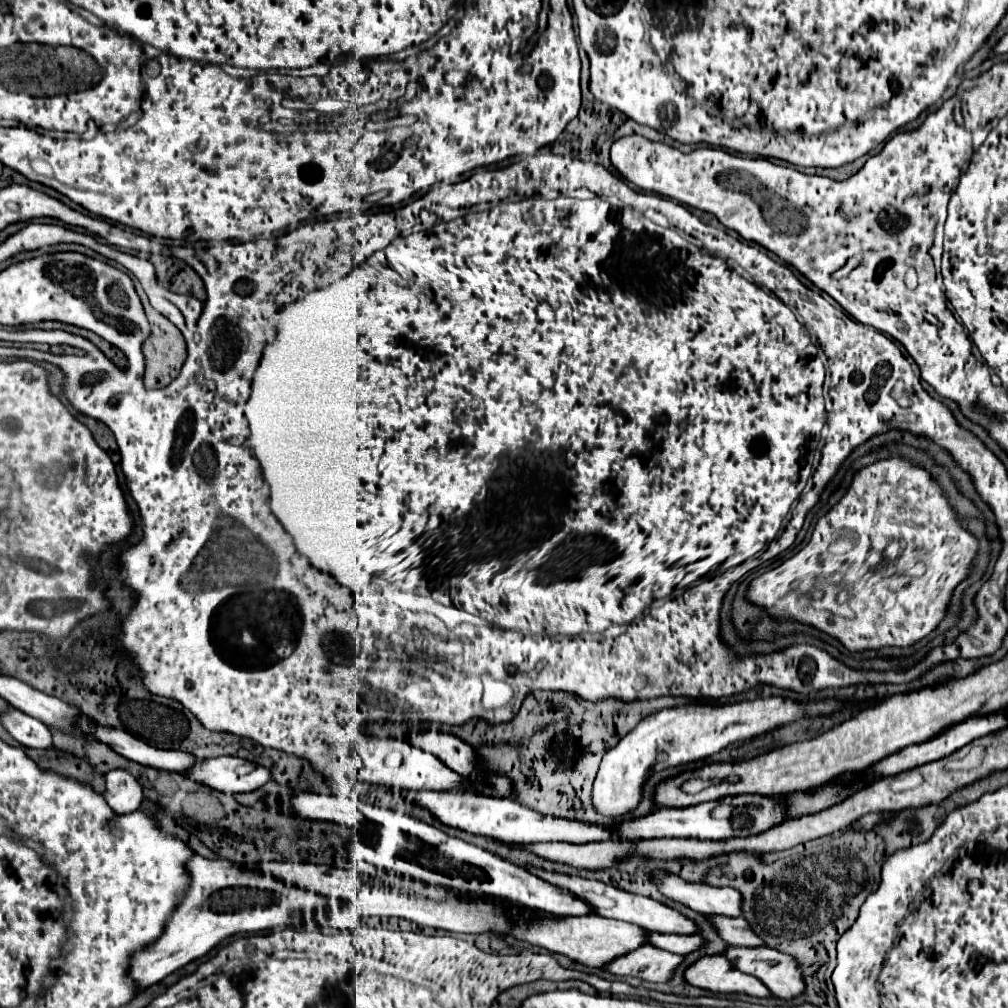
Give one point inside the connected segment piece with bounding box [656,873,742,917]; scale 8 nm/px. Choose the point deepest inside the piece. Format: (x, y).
(726, 901)

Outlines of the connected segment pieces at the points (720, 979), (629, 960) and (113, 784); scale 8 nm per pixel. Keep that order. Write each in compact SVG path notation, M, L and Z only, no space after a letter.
M724 955L704 957L696 961L684 973L686 981L694 987L712 991L712 993L744 993L750 997L772 997L768 987L760 979L746 975L732 967Z
M644 945L620 959L608 963L608 971L622 977L638 977L648 983L666 983L674 977L674 971L684 961L684 955L676 955L654 945Z
M110 771L106 775L106 791L104 791L106 803L110 803L112 811L116 815L128 815L132 811L140 809L142 803L142 787L128 771Z

